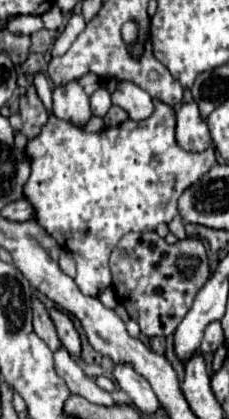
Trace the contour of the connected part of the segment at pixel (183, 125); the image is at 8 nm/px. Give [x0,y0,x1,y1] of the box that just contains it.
[177,102,211,152]

